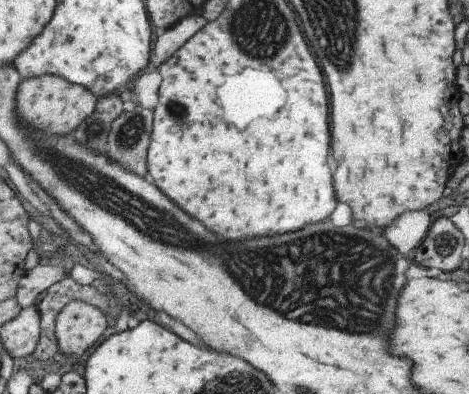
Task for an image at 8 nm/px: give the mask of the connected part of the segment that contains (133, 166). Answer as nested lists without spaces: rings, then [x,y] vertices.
[[[136,105],[131,112],[122,113],[112,124],[108,139],[108,156],[118,158],[130,172],[148,176],[148,150],[151,143],[154,111]]]

